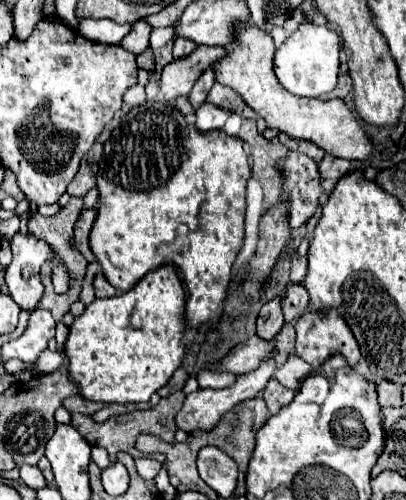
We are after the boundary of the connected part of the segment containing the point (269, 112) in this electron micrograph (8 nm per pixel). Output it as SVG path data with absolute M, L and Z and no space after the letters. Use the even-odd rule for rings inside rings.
M249 24L239 32L237 44L231 46L229 54L213 66L217 74L217 82L239 92L243 100L257 112L257 116L261 116L267 122L267 128L275 128L291 138L309 140L319 148L323 148L327 154L339 158L357 160L357 162L367 160L373 152L373 142L359 126L357 118L347 108L345 100L299 98L293 96L291 92L285 92L285 88L281 88L273 72L273 54L275 54L273 38L267 32L259 30L257 26Z

